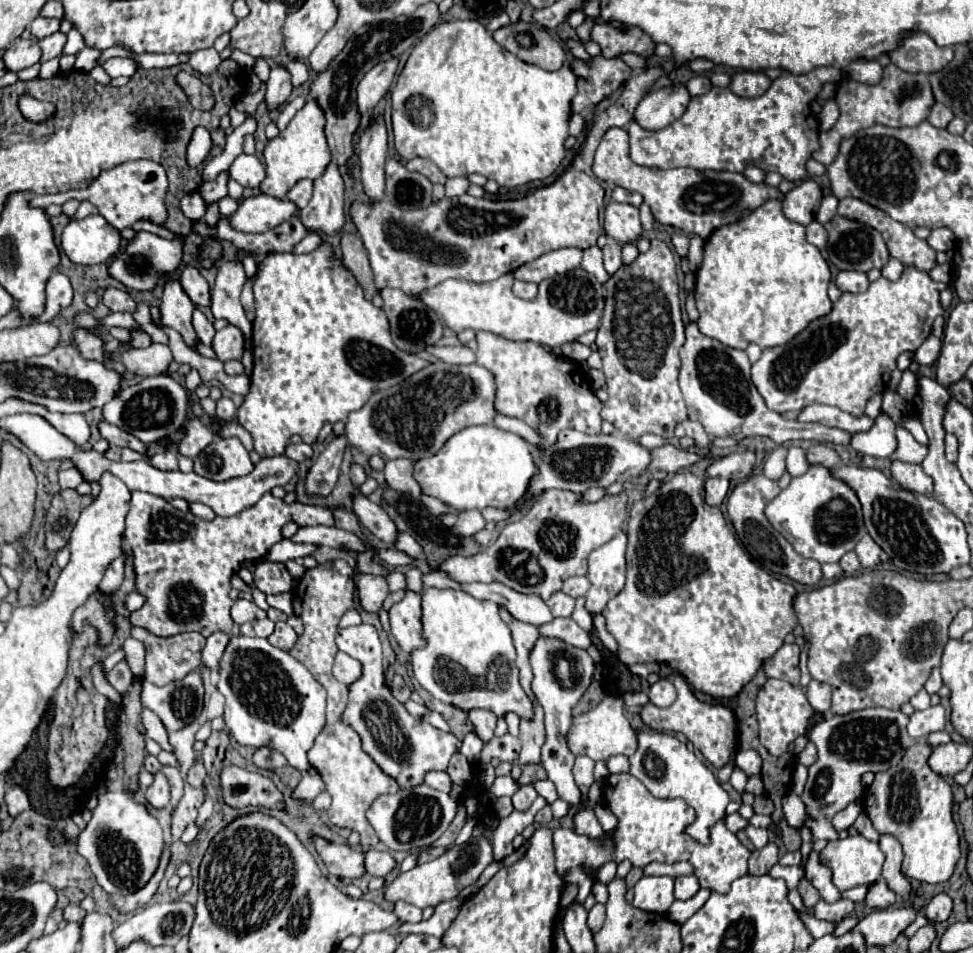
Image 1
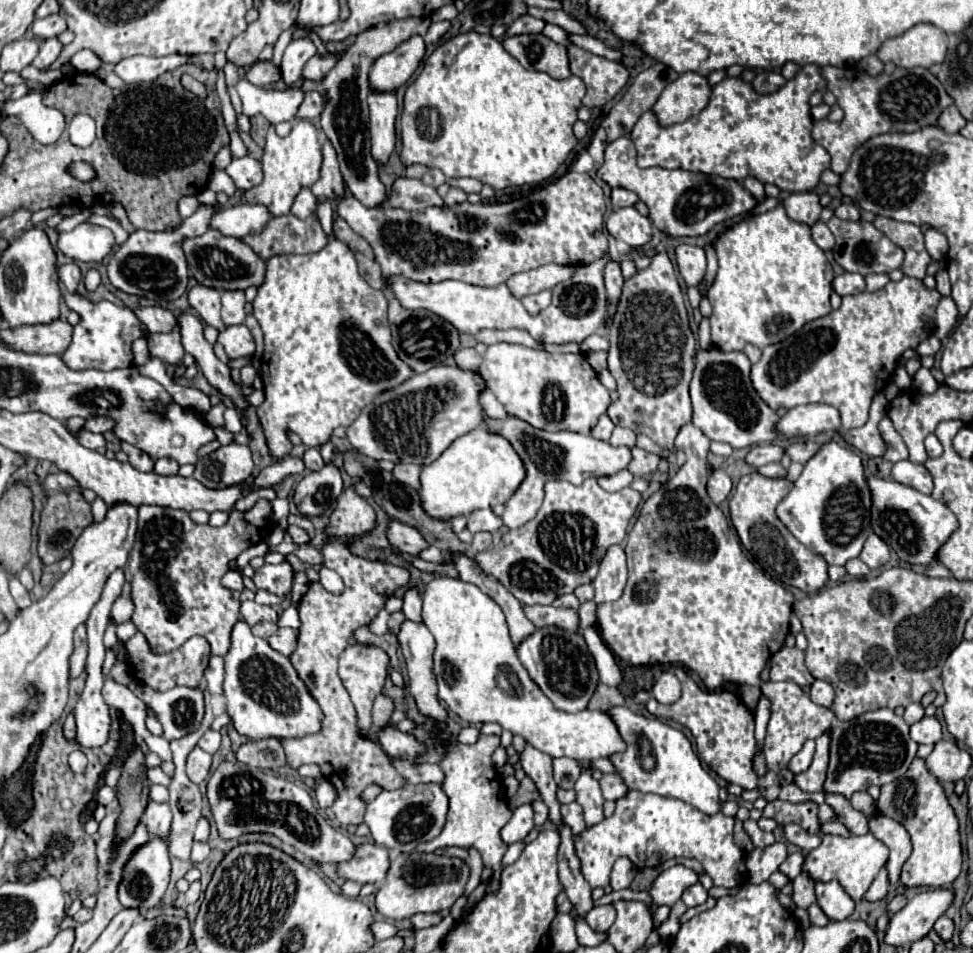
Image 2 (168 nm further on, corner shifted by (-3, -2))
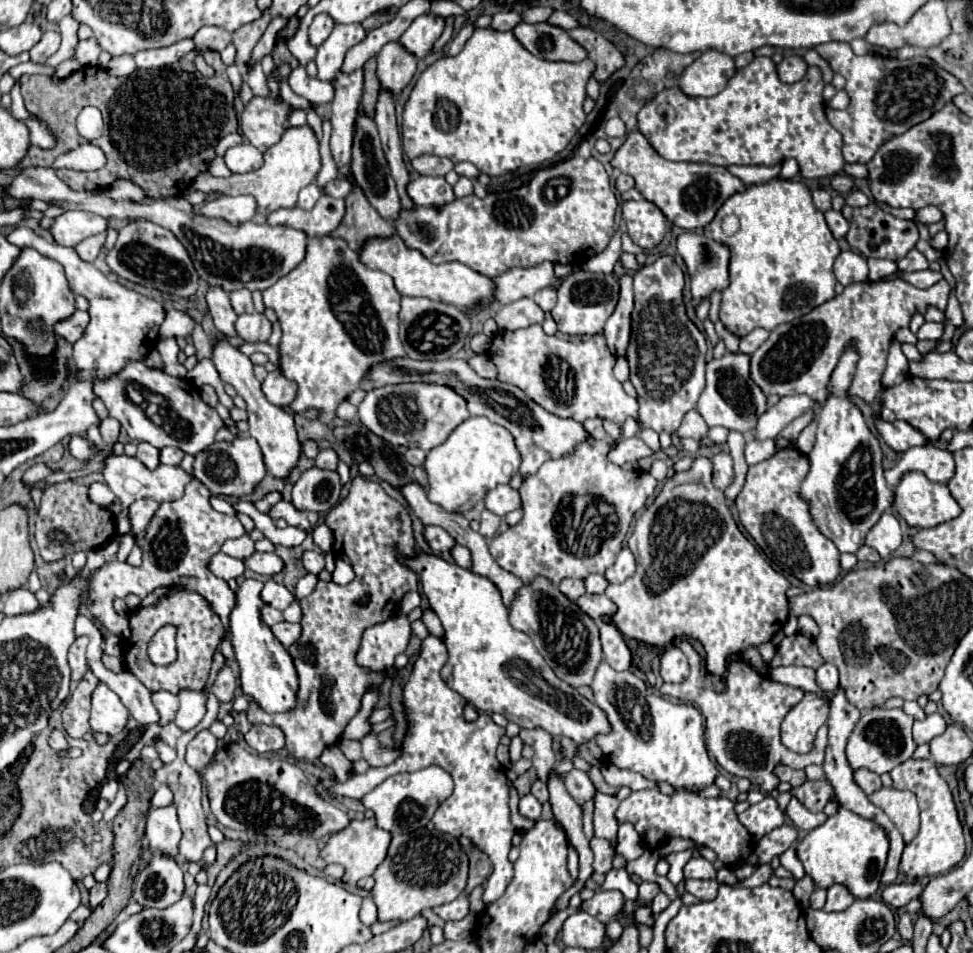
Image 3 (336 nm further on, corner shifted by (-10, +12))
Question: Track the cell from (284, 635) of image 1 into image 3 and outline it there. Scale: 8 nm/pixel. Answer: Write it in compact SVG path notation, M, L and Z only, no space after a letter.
M279 622L279 624L275 624L271 630L273 630L275 638L277 638L285 648L289 648L289 646L291 646L293 642L297 642L299 636L301 636L301 626L299 626L299 624L291 624L291 622Z

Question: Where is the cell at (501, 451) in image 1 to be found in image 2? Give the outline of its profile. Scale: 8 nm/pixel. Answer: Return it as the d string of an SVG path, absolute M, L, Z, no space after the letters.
M476 428L456 438L438 460L422 468L420 498L432 518L450 520L460 514L468 516L480 508L506 504L522 484L522 478L526 478L526 468L510 442L492 430Z

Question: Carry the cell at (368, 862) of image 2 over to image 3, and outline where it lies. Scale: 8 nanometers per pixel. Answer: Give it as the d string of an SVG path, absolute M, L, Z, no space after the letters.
M363 818L363 820L351 820L347 828L343 828L341 832L335 832L327 844L321 850L321 858L325 862L337 862L345 868L345 874L339 878L339 882L355 886L357 880L371 876L375 872L375 868L381 864L381 860L385 860L385 852L389 848L389 840L391 834L377 828L373 818Z

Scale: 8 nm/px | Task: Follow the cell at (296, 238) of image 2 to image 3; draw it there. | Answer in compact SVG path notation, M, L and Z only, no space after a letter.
M327 194L317 200L313 210L301 210L301 208L289 208L289 210L277 210L271 212L267 222L271 226L291 226L297 230L303 230L309 238L315 236L327 236L333 232L345 214L345 202L331 198Z

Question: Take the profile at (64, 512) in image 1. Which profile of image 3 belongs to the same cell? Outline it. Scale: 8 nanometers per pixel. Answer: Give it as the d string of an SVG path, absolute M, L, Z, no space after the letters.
M67 480L61 484L53 484L45 488L39 510L37 510L37 522L35 522L35 540L39 546L39 554L45 562L57 562L69 552L99 548L105 544L105 540L113 538L117 532L113 516L109 510L93 504L87 498L87 488Z

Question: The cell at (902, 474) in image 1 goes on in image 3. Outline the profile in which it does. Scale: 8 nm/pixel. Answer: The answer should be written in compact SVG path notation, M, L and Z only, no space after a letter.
M915 446L909 448L899 464L891 470L885 470L885 478L887 484L891 488L895 488L901 482L901 476L905 472L923 472L929 480L939 482L939 484L949 484L949 480L953 478L955 472L955 464L953 464L953 454L949 450L941 450L935 446Z

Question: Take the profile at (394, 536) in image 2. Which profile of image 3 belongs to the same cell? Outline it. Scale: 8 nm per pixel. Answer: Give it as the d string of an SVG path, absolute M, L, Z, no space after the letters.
M425 526L425 540L435 552L449 552L457 542L439 526Z

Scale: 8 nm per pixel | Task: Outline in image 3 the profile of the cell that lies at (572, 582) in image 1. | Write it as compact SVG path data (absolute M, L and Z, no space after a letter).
M591 574L585 578L585 586L587 586L589 594L603 594L605 588L609 586L609 582L603 574Z

